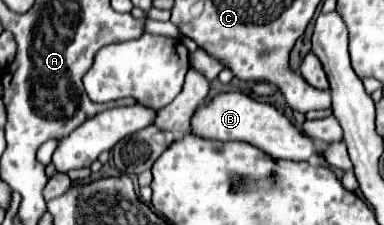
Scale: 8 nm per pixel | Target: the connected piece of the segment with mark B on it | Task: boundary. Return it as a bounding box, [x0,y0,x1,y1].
[190,93,320,161]

